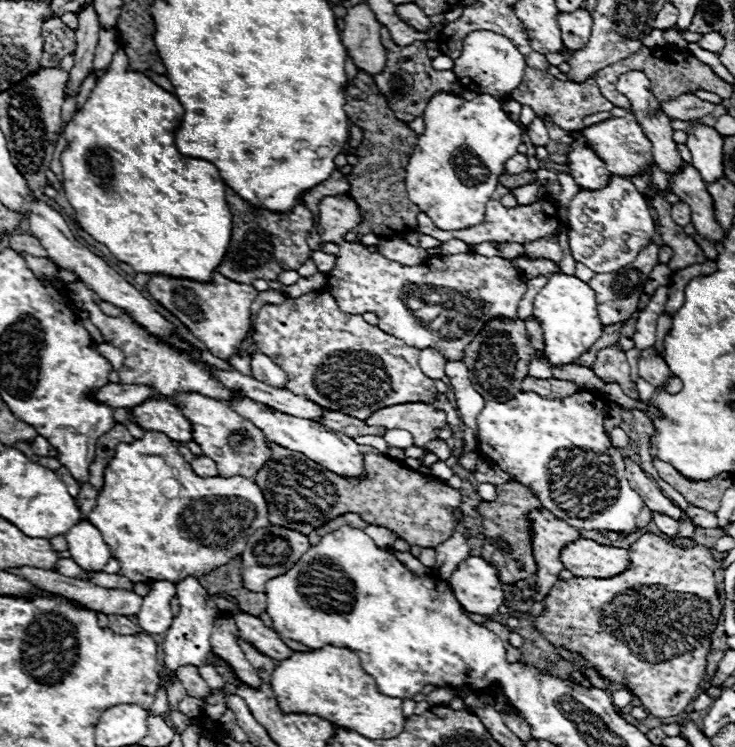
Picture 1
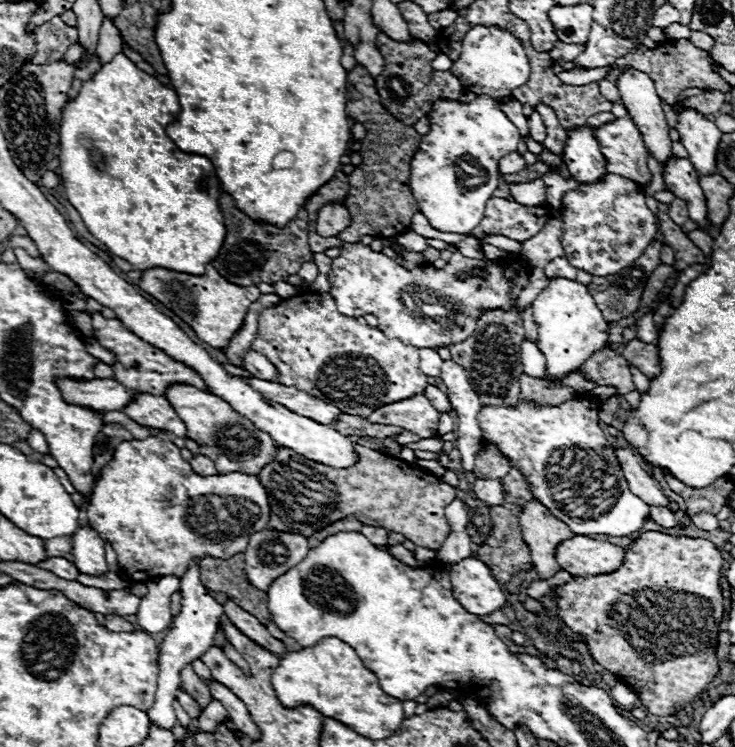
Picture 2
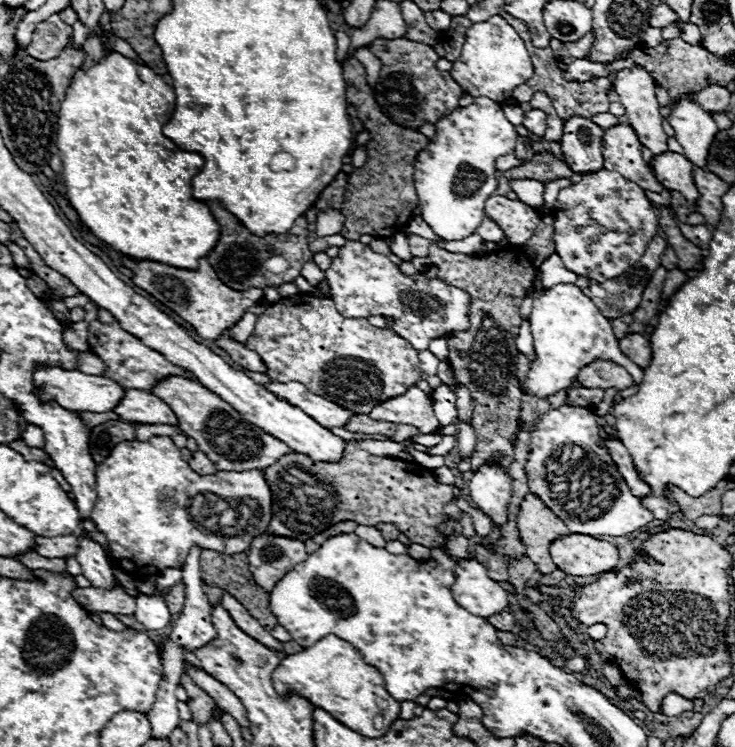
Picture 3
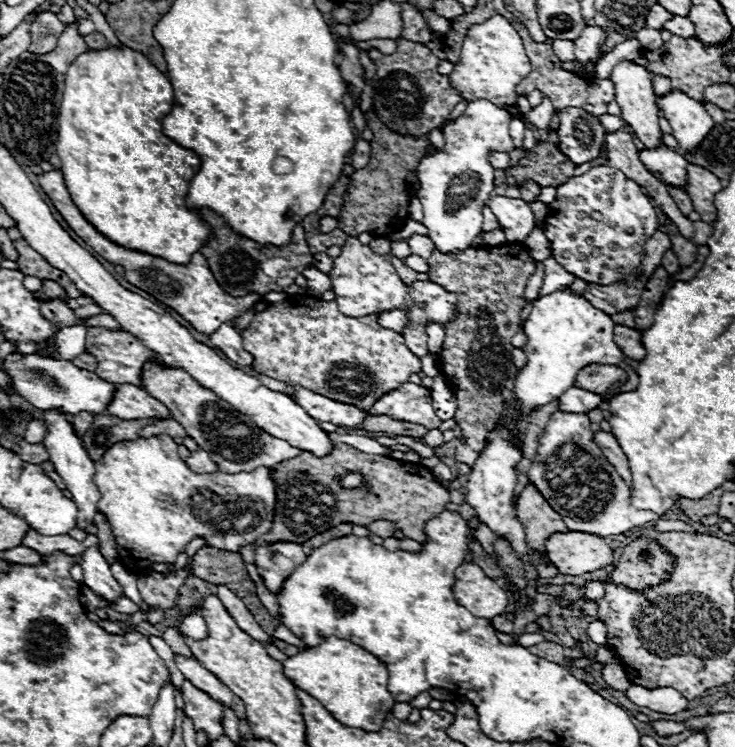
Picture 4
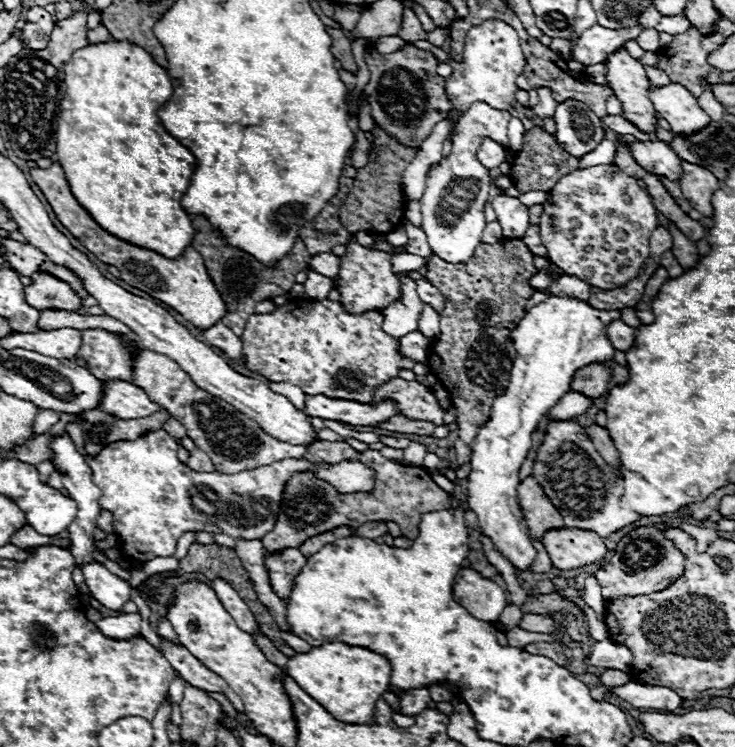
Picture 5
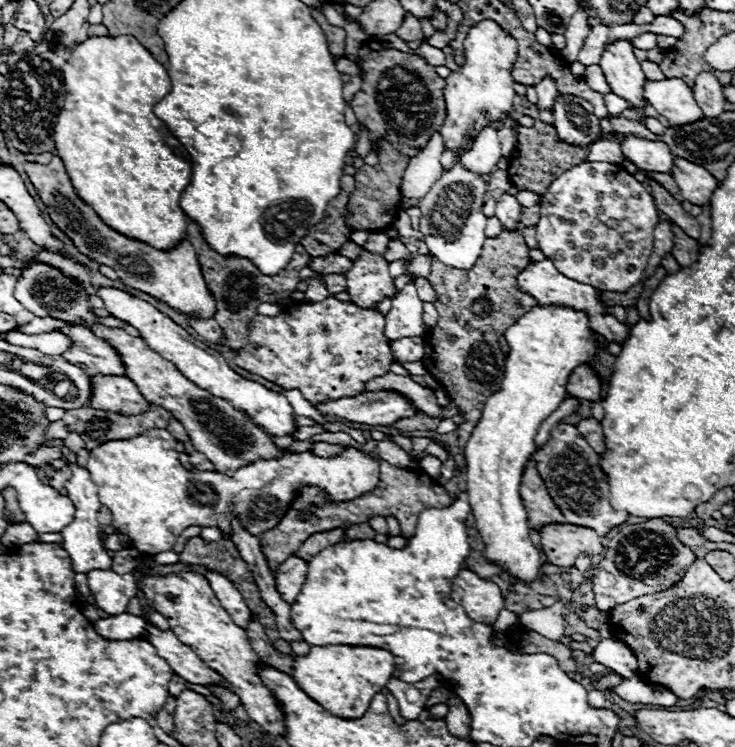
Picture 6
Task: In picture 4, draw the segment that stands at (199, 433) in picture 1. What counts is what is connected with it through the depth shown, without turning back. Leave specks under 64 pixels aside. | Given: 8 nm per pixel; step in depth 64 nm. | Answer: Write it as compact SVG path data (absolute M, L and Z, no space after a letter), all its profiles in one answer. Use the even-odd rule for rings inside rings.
M160 356L144 364L142 388L146 388L150 396L162 400L162 404L170 408L170 416L184 426L186 434L192 436L196 444L210 454L210 458L222 472L242 472L242 470L254 470L258 466L272 468L282 460L290 460L302 454L300 448L294 448L284 440L278 440L262 432L262 428L258 428L248 416L244 416L242 412L234 410L228 402L214 396L214 392L202 388L182 368L166 366Z

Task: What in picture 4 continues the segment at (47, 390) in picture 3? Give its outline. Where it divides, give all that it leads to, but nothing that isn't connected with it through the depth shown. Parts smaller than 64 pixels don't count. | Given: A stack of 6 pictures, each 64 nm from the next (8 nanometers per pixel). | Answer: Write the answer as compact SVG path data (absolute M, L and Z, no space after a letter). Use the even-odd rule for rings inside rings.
M12 352L2 360L2 368L12 380L14 394L40 410L58 408L60 412L66 412L66 414L78 414L78 412L100 414L106 410L106 404L112 400L112 394L114 394L114 384L98 378L94 372L76 368L68 360L54 360L38 354L22 356L18 352Z

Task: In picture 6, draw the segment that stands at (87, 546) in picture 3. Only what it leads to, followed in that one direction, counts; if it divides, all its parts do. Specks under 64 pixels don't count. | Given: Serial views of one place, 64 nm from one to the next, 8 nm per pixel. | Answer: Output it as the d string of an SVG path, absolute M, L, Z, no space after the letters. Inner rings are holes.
M92 570L86 576L96 598L96 608L106 614L126 612L130 598L134 598L138 592L138 584L130 574L120 576L110 570Z

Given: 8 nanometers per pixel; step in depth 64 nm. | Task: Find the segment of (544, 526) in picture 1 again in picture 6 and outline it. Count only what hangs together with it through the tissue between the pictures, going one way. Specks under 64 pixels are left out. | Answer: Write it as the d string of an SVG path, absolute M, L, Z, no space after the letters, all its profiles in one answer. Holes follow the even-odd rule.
M528 460L522 484L520 484L520 498L528 512L528 522L534 528L542 528L550 522L566 522L560 508L550 498L544 480L536 470L536 460Z

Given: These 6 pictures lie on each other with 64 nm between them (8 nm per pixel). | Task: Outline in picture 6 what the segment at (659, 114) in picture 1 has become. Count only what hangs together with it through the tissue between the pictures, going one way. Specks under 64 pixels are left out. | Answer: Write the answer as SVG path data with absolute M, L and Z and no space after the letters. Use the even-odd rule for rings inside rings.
M616 40L608 44L602 52L600 66L612 92L626 98L634 108L646 104L642 96L646 76L640 68L640 62L634 56L634 46L628 40Z

